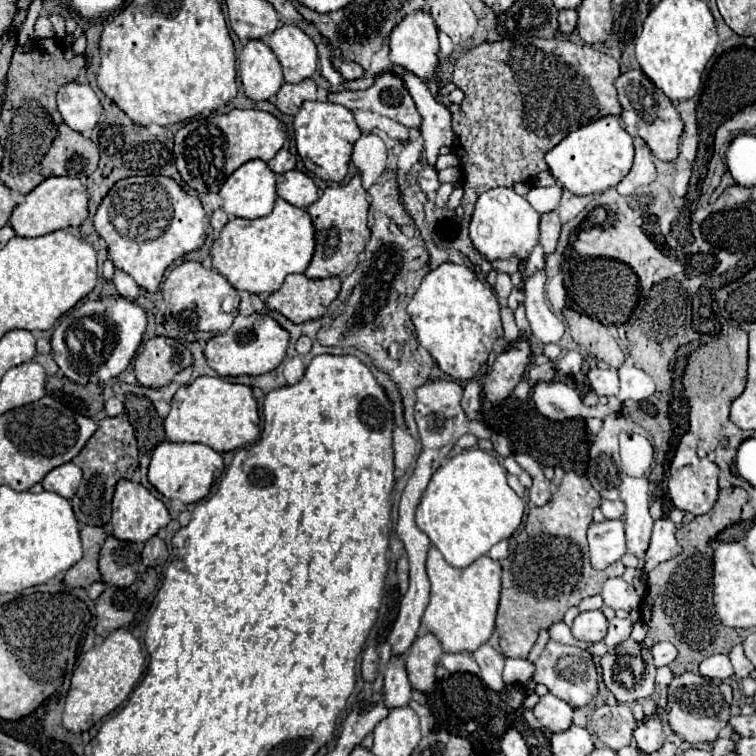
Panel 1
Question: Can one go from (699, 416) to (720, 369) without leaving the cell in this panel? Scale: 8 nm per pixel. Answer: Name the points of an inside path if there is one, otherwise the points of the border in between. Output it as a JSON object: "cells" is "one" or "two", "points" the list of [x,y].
{"cells":"one","points":[[715,393]]}

